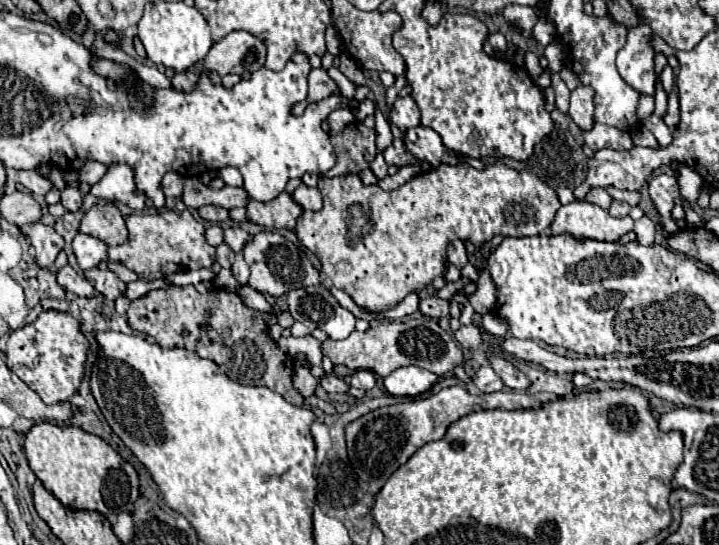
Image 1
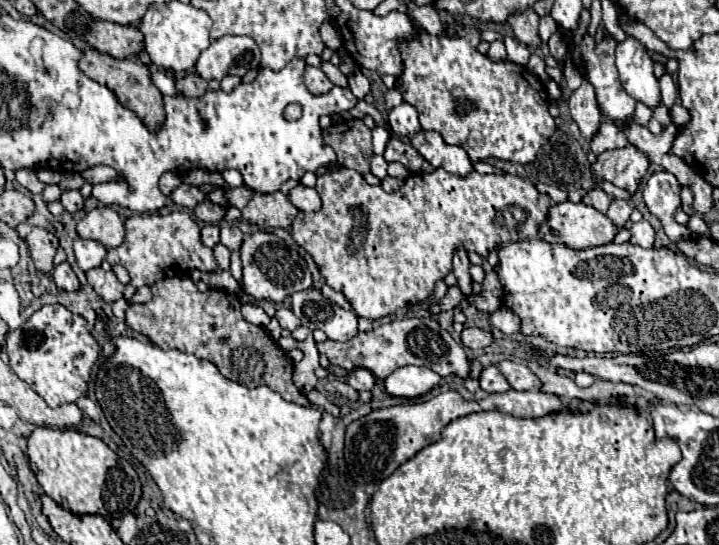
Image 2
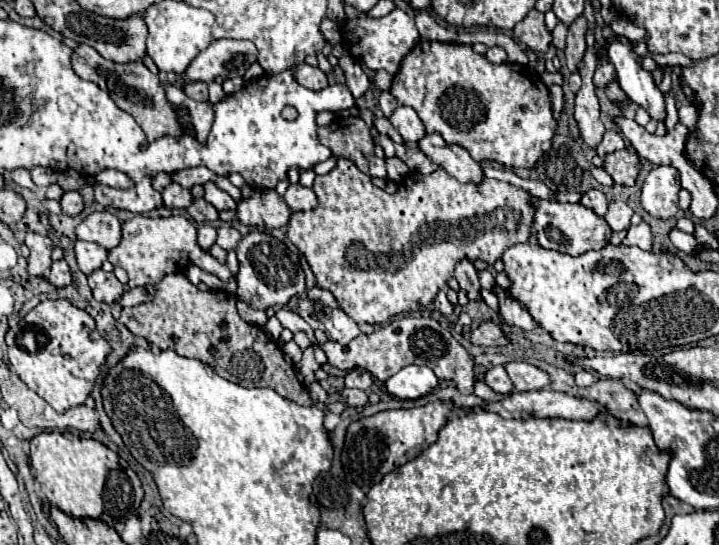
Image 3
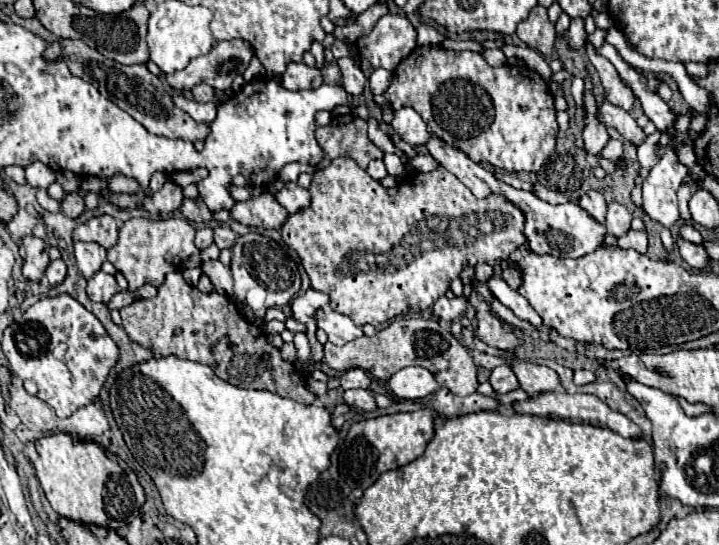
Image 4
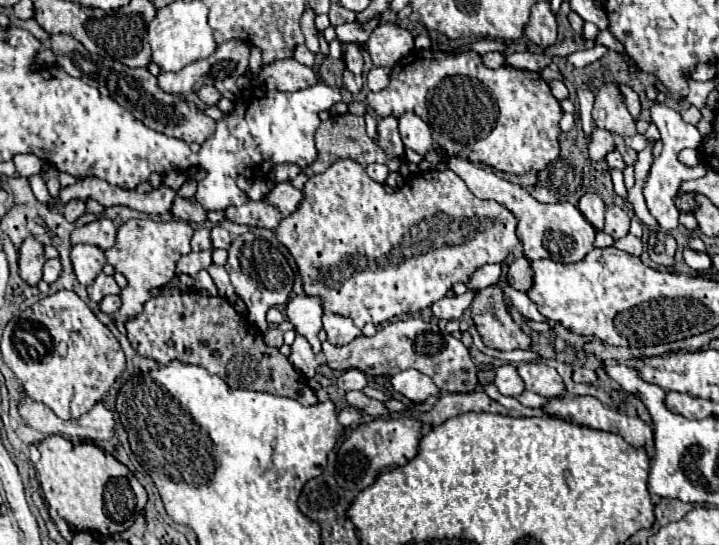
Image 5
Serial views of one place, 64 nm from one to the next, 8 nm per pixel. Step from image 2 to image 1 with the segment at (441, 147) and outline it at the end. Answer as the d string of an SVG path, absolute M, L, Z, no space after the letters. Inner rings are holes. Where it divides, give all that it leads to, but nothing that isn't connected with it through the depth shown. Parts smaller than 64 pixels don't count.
M416 126L416 128L408 128L402 136L406 148L422 162L428 162L432 166L438 164L456 164L460 162L460 158L456 156L456 152L446 150L440 136L432 130L432 128L424 128L424 126Z

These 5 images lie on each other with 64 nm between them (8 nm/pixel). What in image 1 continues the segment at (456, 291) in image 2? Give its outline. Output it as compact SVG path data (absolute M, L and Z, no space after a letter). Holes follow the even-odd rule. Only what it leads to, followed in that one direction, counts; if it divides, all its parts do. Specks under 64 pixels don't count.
M424 296L420 300L420 312L426 316L426 318L434 318L434 320L440 320L444 316L448 316L448 302L446 300L440 300L436 296Z

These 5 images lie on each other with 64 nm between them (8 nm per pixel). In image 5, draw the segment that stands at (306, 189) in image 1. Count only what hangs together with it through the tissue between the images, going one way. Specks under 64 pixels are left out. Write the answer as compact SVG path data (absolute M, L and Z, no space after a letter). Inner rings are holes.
M282 182L282 184L276 184L268 198L266 198L270 204L276 204L276 208L280 208L280 212L284 212L284 216L292 214L298 204L304 200L304 192L294 188L290 182Z

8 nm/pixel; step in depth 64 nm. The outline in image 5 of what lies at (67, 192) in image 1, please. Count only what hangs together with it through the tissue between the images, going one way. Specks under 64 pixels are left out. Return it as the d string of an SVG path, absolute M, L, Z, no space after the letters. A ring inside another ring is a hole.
M70 200L70 202L64 206L64 218L66 218L68 222L78 220L84 212L86 212L86 208L84 208L84 202L82 202L82 200Z

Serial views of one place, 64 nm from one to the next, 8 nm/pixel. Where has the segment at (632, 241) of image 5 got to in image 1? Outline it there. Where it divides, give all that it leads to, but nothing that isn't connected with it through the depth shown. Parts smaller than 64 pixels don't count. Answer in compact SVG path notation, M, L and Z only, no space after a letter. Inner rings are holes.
M642 216L636 226L634 226L634 232L636 232L636 240L644 246L650 246L654 242L654 234L656 234L656 224L648 218L648 216Z

